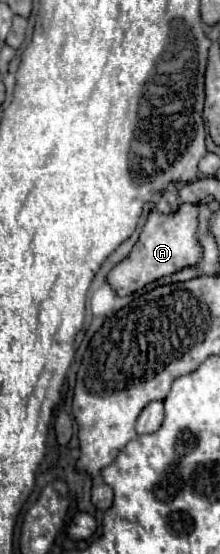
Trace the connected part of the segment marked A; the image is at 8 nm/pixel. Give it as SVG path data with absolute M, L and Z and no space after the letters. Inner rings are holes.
M181 204L181 210L173 214L151 212L131 254L107 274L107 282L117 292L117 296L127 296L163 276L175 274L187 266L195 266L201 260L201 254L203 250L199 246L197 234L197 206Z

